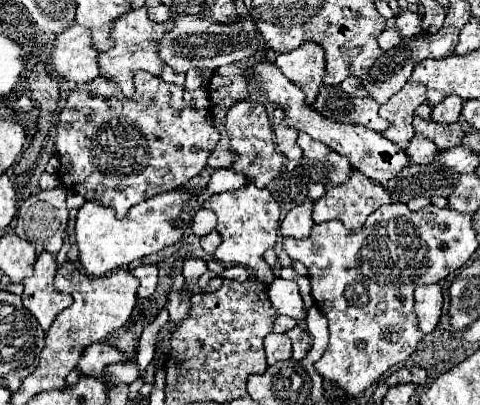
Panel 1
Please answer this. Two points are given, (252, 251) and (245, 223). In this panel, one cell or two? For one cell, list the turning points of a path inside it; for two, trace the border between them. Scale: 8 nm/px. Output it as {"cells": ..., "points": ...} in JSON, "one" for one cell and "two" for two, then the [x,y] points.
{"cells":"one","points":[[254,237]]}

